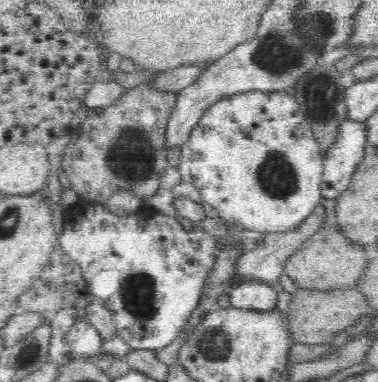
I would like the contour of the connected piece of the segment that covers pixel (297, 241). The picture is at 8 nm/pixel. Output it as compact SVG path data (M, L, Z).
M320 204L317 206L316 210L312 214L310 214L310 216L306 218L305 221L302 221L301 224L298 225L294 230L275 232L275 233L265 233L264 238L257 242L256 248L252 250L246 250L246 251L243 250L235 255L237 258L236 260L237 267L235 268L235 274L231 279L232 283L228 283L223 287L223 293L227 294L227 292L229 291L229 288L233 285L233 282L236 279L248 278L248 279L254 279L257 281L264 281L264 282L275 285L279 280L279 276L282 276L284 272L285 265L286 265L286 262L288 261L288 258L290 258L290 256L294 254L296 250L300 250L304 242L306 242L306 240L308 240L308 238L310 238L312 234L316 234L316 232L318 232L318 230L320 230L321 227L325 226L327 223L328 221L325 218L324 207L322 207L322 205Z

